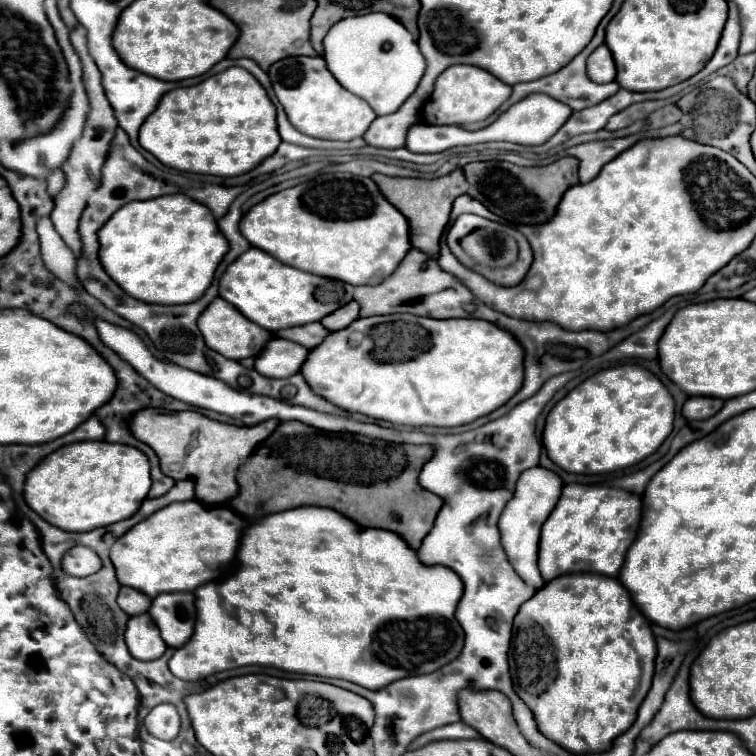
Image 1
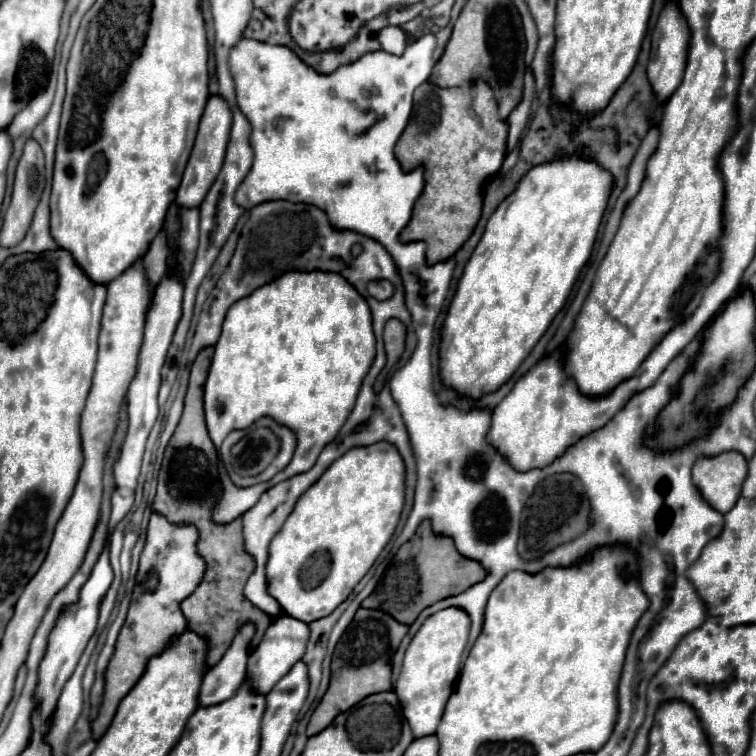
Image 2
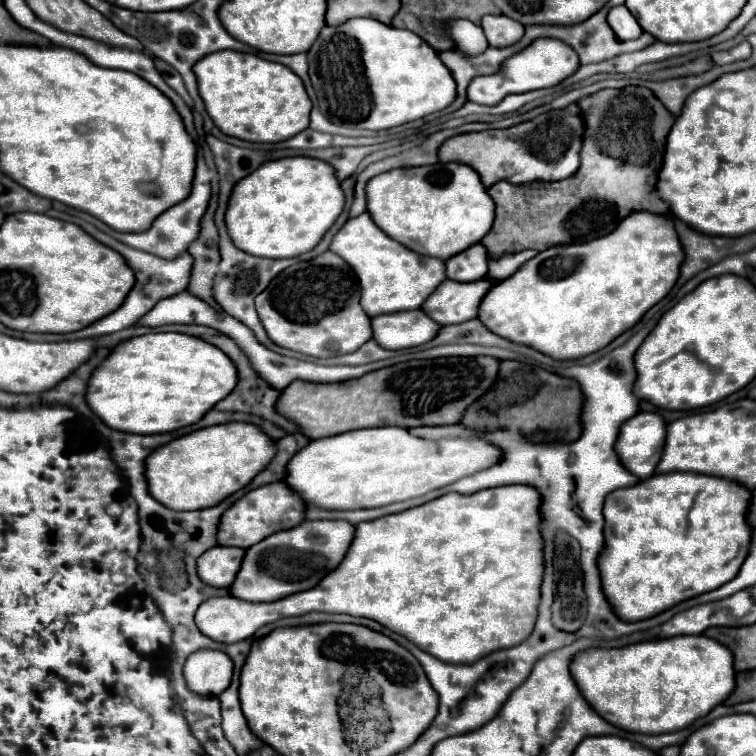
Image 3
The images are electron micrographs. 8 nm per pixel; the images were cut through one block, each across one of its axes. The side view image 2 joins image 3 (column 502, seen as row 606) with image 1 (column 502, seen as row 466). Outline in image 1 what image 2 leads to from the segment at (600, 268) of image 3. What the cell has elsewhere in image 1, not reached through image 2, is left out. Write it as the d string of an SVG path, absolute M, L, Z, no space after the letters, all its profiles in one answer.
M412 314L358 318L348 328L332 332L320 346L310 350L302 370L316 394L332 404L398 426L462 426L490 414L508 402L524 380L524 348L496 324L478 318L432 320Z

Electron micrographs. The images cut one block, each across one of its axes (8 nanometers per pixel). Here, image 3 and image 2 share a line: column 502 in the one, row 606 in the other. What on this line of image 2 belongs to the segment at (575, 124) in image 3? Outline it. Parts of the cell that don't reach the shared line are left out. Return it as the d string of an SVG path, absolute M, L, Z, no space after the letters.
M152 514L146 530L146 544L140 554L140 568L136 574L136 584L132 590L130 610L126 622L120 630L116 650L108 662L104 680L104 696L96 720L90 724L92 738L100 740L108 730L120 700L136 686L142 678L148 660L162 654L174 636L180 636L186 630L186 618L182 616L180 602L186 600L200 584L206 564L196 554L198 530L194 526L174 526L164 516Z

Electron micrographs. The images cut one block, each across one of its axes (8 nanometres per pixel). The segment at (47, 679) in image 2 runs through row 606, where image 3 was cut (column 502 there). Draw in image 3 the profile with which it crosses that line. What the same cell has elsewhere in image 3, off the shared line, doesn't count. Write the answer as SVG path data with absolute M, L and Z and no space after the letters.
M538 38L536 42L532 42L532 46L526 46L524 50L520 50L520 54L514 54L512 58L508 58L508 62L504 62L504 66L496 74L476 76L468 86L468 100L476 102L476 104L494 106L504 96L510 96L510 94L522 94L522 92L530 92L530 90L556 86L564 78L574 74L578 70L578 66L580 66L580 62L578 62L572 46L568 46L566 42L554 40L554 38Z

